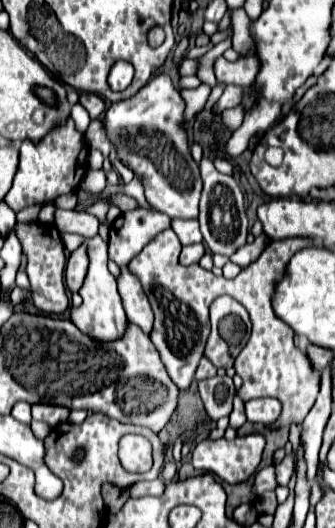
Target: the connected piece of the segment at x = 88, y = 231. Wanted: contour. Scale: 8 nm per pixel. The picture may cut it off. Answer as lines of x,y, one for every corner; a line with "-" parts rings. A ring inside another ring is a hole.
55,211
55,225
61,233
79,233
83,237
95,237
99,229
97,217
79,211

